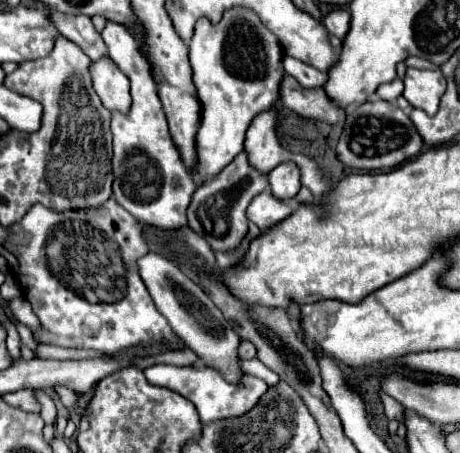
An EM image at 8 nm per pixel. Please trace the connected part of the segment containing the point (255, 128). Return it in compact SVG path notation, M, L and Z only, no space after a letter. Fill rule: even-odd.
M275 106L265 112L259 112L253 118L245 136L245 148L249 154L249 162L263 174L269 174L275 166L291 158L291 154L283 150L277 140L277 108Z

